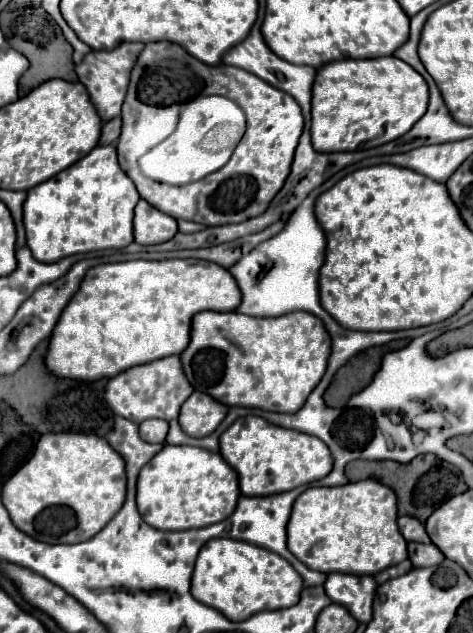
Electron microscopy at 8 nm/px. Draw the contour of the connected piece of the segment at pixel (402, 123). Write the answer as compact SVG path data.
M395 56L325 64L313 84L311 142L319 152L353 152L387 144L413 128L427 112L427 102L423 76Z

